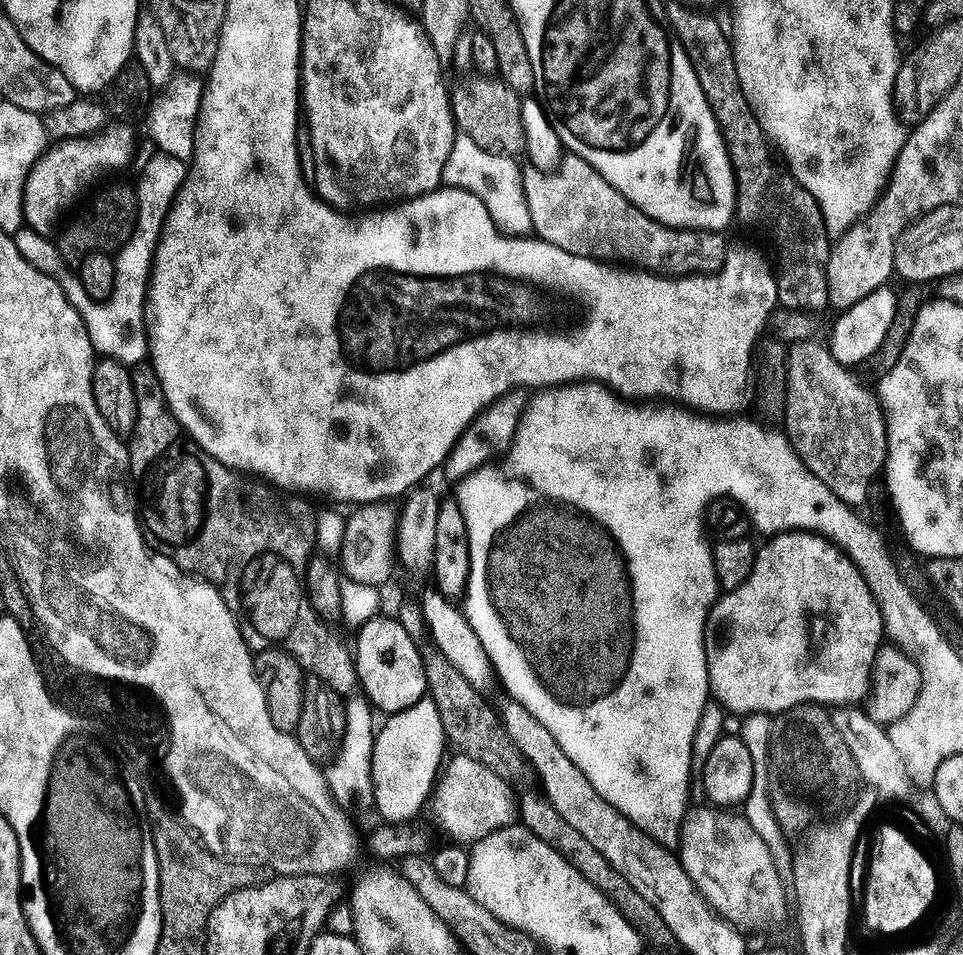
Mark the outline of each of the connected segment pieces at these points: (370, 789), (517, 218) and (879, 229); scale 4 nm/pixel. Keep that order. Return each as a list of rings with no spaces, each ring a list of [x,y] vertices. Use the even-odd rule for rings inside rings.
[[[359,693],[345,699],[344,706],[346,706],[346,724],[344,723],[342,741],[338,753],[325,771],[326,778],[335,803],[347,812],[352,811],[356,817],[355,829],[361,835],[371,836],[384,825],[384,818],[376,812],[372,813],[374,806],[377,807],[378,804],[372,778],[372,756],[375,744],[375,731],[370,716],[372,708],[367,697]]]
[[[457,135],[450,146],[456,149],[456,156],[452,157],[452,168],[448,170],[448,180],[452,180],[449,189],[454,190],[457,184],[468,184],[468,189],[472,188],[472,176],[520,176],[516,180],[516,188],[504,188],[504,180],[484,180],[484,184],[476,184],[476,188],[472,188],[468,193],[469,197],[480,199],[483,211],[492,208],[492,213],[487,216],[490,219],[496,216],[495,220],[500,220],[500,225],[504,227],[499,230],[508,238],[528,238],[533,235],[532,215],[528,206],[528,196],[524,193],[525,177],[522,175],[522,168],[516,165],[517,161],[511,156],[495,156],[494,154],[486,154],[486,150],[482,150],[478,146],[474,146],[474,142],[470,142],[470,138]]]
[[[871,214],[855,224],[850,231],[843,233],[825,263],[828,304],[845,312],[872,292],[887,287],[896,274],[896,260],[892,258],[894,242],[904,236],[910,224],[872,224]]]

